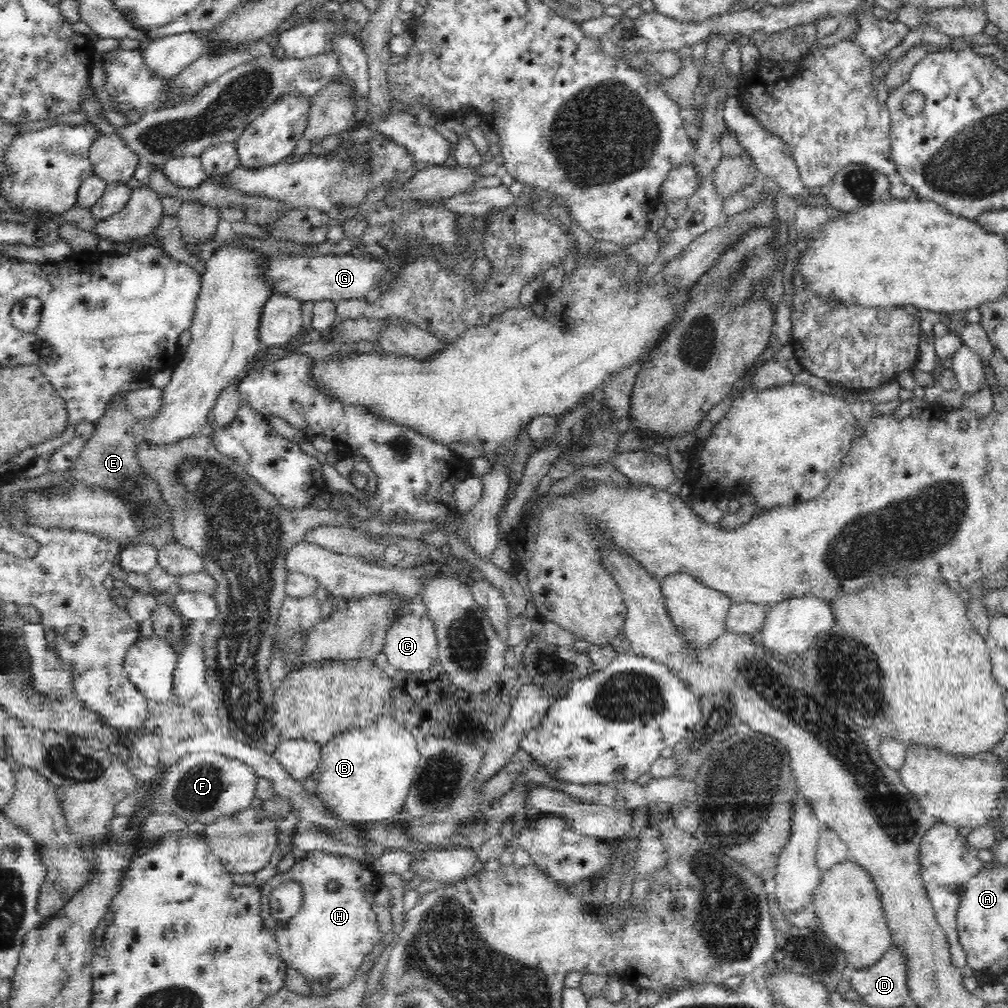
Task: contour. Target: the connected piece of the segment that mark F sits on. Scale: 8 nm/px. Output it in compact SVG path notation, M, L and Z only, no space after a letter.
M206 752L200 756L184 756L166 772L166 780L159 787L166 810L180 816L187 824L200 822L207 825L220 816L230 816L250 806L256 798L258 774L246 763L222 754Z

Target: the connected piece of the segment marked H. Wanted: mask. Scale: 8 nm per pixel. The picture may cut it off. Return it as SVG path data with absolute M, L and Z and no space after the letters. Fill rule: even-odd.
M316 850L295 862L290 870L277 873L260 888L263 926L272 930L272 916L268 908L270 893L288 881L294 881L302 887L302 908L296 916L288 919L284 930L282 922L276 924L275 939L278 940L280 956L304 976L312 995L330 996L352 981L366 954L372 952L372 948L382 937L373 909L378 889L374 884L368 886L366 872L368 868L360 862L346 856ZM332 880L340 882L338 892L331 892L328 888L327 884ZM282 940L290 942L292 946L282 946ZM323 979L327 979L327 982L322 983Z

